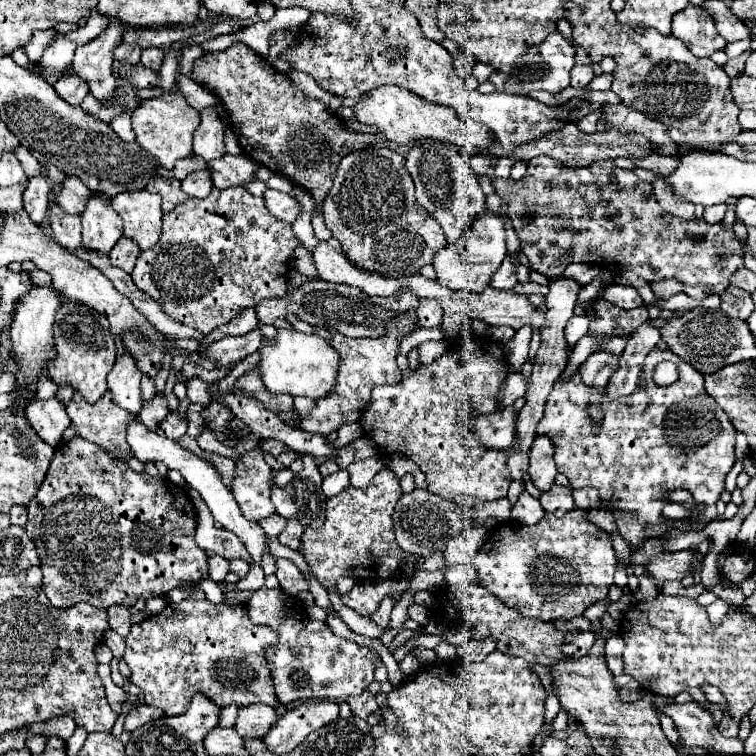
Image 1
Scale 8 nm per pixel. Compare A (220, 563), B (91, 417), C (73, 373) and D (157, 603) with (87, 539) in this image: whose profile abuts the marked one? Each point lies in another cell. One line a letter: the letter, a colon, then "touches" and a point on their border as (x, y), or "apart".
A: touches (207, 566)
B: touches (99, 448)
C: apart
D: touches (154, 596)

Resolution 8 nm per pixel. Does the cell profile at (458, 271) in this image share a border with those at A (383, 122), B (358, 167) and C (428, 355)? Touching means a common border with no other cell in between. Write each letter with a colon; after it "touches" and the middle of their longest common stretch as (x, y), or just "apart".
A: apart
B: touches (436, 252)
C: apart

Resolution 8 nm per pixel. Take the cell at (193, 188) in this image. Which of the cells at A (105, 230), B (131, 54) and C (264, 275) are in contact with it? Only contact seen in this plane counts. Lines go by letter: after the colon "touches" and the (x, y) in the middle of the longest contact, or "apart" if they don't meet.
A: apart
B: apart
C: touches (203, 197)

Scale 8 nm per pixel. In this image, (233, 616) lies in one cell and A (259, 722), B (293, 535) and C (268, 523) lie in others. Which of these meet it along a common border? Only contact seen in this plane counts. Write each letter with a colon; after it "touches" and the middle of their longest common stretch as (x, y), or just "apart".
A: touches (257, 702)
B: apart
C: apart

